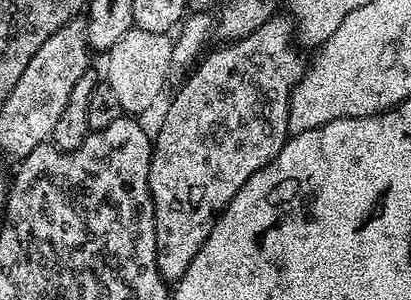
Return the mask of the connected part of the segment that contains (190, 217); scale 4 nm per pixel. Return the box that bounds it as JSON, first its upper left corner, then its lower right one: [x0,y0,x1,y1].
[148,16,307,284]

